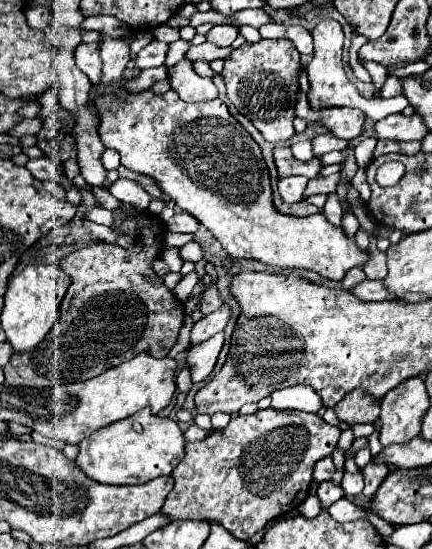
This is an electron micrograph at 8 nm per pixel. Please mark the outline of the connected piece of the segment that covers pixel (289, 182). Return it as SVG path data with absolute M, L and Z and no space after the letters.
M289 176L289 178L279 180L279 184L277 184L279 196L285 202L299 202L305 186L307 186L307 178L305 176Z

